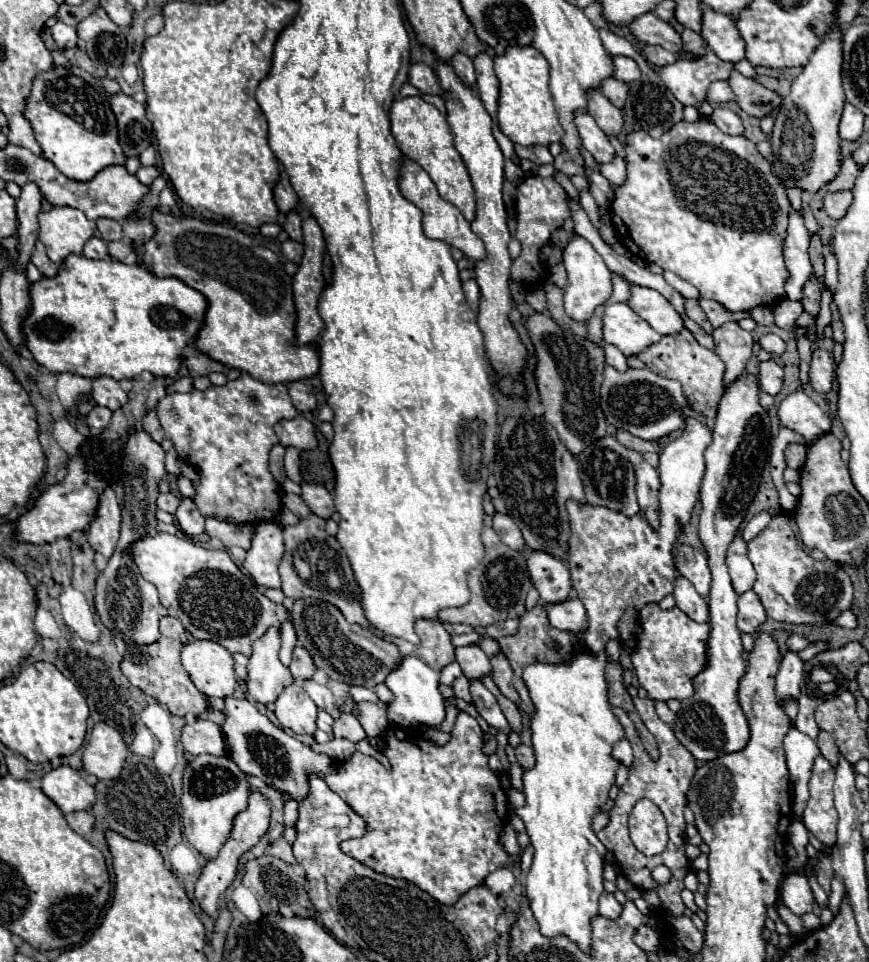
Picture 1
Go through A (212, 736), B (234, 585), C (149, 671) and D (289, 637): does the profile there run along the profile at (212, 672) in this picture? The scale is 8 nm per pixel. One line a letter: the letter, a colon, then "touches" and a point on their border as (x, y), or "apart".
A: apart
B: touches (216, 642)
C: touches (188, 674)
D: apart

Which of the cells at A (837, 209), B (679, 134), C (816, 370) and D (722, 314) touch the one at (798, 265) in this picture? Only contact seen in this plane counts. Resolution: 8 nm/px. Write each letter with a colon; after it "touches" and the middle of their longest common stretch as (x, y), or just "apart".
A: apart
B: touches (783, 253)
C: apart
D: apart

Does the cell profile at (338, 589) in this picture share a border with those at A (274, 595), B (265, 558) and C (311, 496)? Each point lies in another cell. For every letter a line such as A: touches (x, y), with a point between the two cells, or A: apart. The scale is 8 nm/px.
A: touches (285, 594)
B: touches (281, 557)
C: touches (317, 515)

